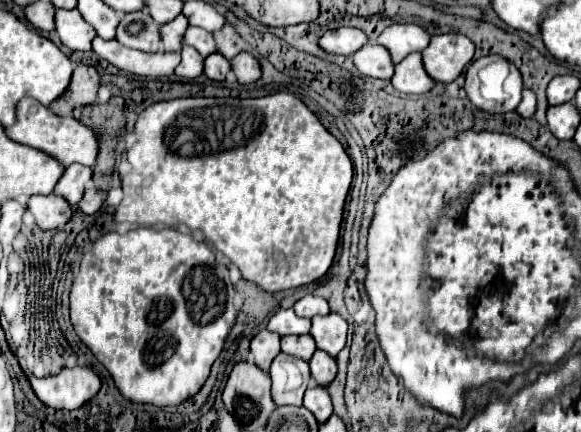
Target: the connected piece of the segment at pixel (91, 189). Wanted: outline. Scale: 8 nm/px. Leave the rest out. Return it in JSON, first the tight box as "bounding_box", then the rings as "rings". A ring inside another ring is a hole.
{"bounding_box":[77,184,103,214],"rings":[[[89,184],[89,186],[85,188],[83,200],[79,200],[77,206],[79,206],[79,210],[85,212],[85,214],[95,214],[95,212],[99,212],[101,204],[103,204],[103,196],[101,196],[101,192],[99,192],[93,184]]]}

